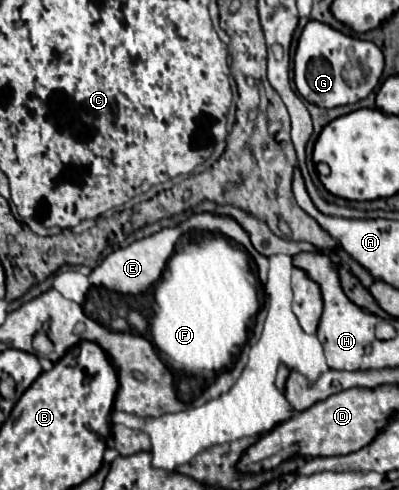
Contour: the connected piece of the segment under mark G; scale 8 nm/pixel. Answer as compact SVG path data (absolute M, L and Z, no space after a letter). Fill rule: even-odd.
M311 20L301 32L295 50L295 86L297 92L311 104L321 108L335 108L345 104L355 104L369 96L383 76L383 52L367 40L349 38L321 22ZM351 50L351 66L349 66Z

